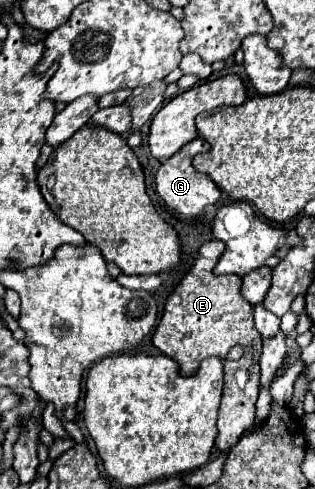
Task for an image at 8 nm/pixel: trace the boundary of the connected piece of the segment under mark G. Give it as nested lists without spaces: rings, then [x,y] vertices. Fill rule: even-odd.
[[[197,137],[197,139],[193,139],[191,143],[187,143],[183,149],[179,149],[175,155],[171,155],[167,161],[163,161],[161,167],[159,167],[159,171],[157,171],[157,175],[155,175],[155,183],[157,183],[155,189],[157,189],[159,197],[161,197],[171,209],[175,209],[175,211],[181,213],[181,215],[197,217],[197,215],[201,215],[201,213],[205,211],[207,205],[217,203],[217,199],[221,197],[219,187],[217,187],[207,175],[197,173],[197,171],[193,169],[193,165],[191,165],[193,157],[195,157],[197,153],[205,153],[207,149],[209,149],[209,143],[207,143],[203,137]]]

